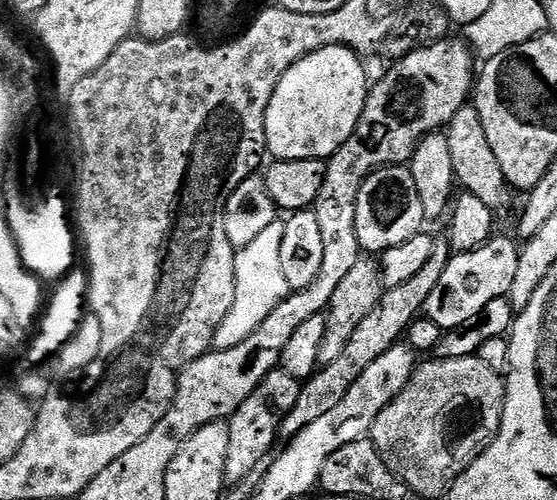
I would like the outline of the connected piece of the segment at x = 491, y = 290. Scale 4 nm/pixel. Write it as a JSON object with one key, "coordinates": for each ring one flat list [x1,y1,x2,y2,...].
{"coordinates":[[493,237,478,249,453,254,434,288,434,293,426,297,423,310,426,318,434,321,444,331,449,331,462,325,462,321,470,321,470,317,476,316,490,301,507,297,513,278,517,275,521,253,517,240,512,239]]}

